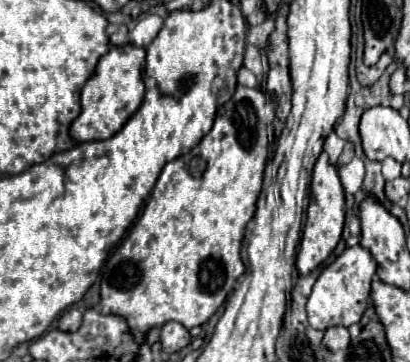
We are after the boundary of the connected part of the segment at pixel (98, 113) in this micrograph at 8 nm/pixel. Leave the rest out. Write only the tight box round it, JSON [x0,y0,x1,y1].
[71,43,145,143]

